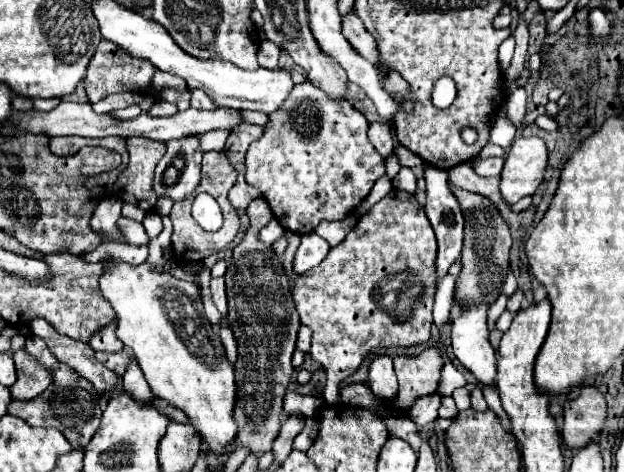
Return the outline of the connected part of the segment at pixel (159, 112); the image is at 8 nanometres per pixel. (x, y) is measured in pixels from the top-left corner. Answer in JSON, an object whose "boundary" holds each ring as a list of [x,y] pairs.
{"boundary":[[[157,100],[153,104],[153,108],[149,110],[149,114],[153,114],[153,116],[173,116],[175,112],[177,112],[177,106],[173,106],[169,102],[163,102],[163,100]]]}

